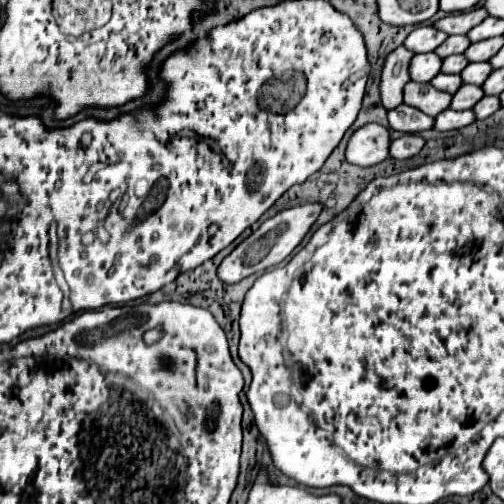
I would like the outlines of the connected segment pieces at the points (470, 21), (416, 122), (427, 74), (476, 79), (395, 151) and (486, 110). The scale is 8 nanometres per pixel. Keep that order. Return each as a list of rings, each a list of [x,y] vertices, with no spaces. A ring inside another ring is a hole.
[[[480,7],[480,9],[470,9],[464,13],[452,13],[446,15],[444,19],[436,21],[434,27],[436,29],[444,29],[444,33],[456,35],[456,33],[468,33],[474,25],[478,25],[484,17],[488,17],[488,13]]]
[[[402,103],[396,109],[388,111],[388,123],[390,123],[390,129],[396,129],[402,133],[420,133],[426,129],[432,129],[434,119],[414,107]]]
[[[418,53],[410,61],[410,79],[418,83],[428,83],[436,73],[440,73],[442,59],[436,53]]]
[[[468,63],[468,65],[462,69],[460,77],[462,77],[464,83],[482,85],[482,83],[486,81],[486,77],[490,75],[490,71],[492,71],[492,67],[490,67],[488,63]]]
[[[402,135],[402,137],[392,141],[390,157],[394,157],[394,159],[410,159],[416,153],[420,153],[422,147],[424,147],[424,139],[420,135]]]
[[[482,97],[482,101],[478,101],[478,103],[472,107],[472,111],[474,111],[476,119],[486,119],[486,117],[490,117],[498,107],[500,107],[498,97]]]

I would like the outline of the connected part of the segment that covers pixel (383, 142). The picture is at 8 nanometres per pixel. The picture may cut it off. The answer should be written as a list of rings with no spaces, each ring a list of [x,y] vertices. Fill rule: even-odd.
[[[368,123],[356,129],[346,147],[346,161],[358,167],[370,167],[388,157],[390,135],[378,123]]]

